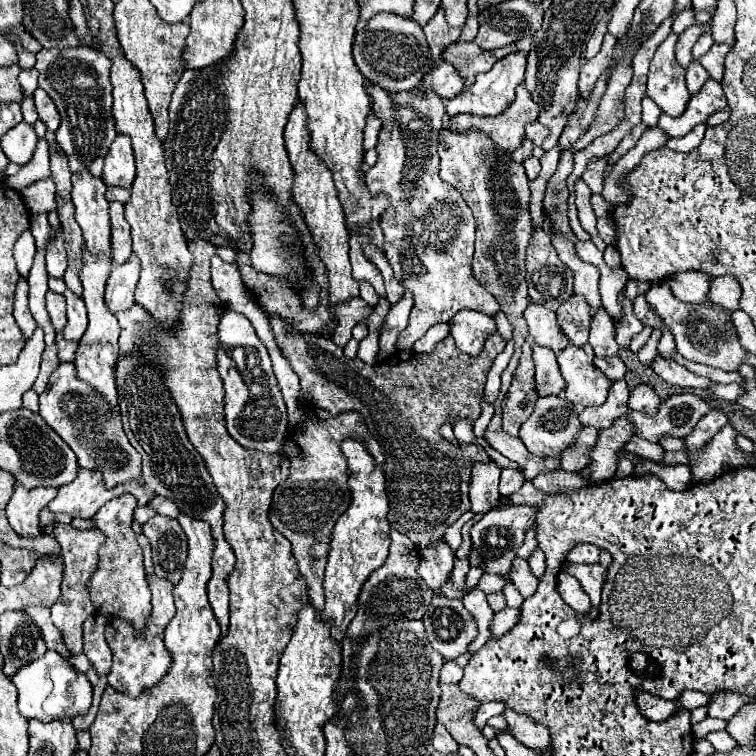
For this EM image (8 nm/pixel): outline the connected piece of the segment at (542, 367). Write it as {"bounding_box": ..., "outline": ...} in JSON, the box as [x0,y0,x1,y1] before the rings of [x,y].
{"bounding_box":[532,343,564,395],"outline":[[[532,343],[532,359],[536,363],[536,391],[540,395],[560,395],[564,379],[558,369],[556,355],[548,347]]]}

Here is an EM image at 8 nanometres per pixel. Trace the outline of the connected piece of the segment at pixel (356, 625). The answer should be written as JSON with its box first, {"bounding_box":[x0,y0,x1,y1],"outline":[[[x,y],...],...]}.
{"bounding_box":[348,529,434,639],"outline":[[[396,529],[390,531],[388,559],[364,583],[364,589],[358,597],[358,613],[348,627],[348,635],[356,637],[356,639],[362,639],[368,633],[374,633],[376,629],[380,629],[384,625],[390,625],[390,623],[396,623],[400,619],[422,619],[424,617],[434,593],[418,577],[418,573],[416,573],[418,561],[420,561],[420,557],[418,557],[416,545],[406,535],[398,533]]]}

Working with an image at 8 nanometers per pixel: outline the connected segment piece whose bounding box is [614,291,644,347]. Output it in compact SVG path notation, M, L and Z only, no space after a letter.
M620 291L618 293L618 303L622 307L622 315L620 319L614 323L616 325L616 343L620 347L628 347L630 345L630 339L634 335L638 335L642 331L642 321L634 315L634 301L632 299L626 299L624 293Z

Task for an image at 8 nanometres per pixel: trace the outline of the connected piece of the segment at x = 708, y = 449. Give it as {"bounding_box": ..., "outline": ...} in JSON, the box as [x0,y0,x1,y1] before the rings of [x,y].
{"bounding_box":[688,423,750,481],"outline":[[[730,423],[724,425],[698,453],[688,453],[692,481],[712,481],[722,473],[722,465],[746,467],[750,463],[748,455],[736,449],[736,429]]]}

